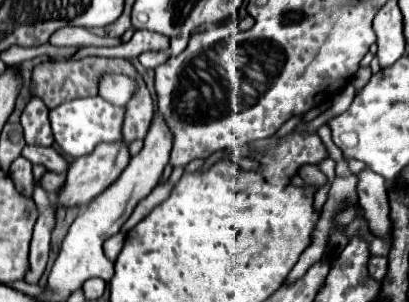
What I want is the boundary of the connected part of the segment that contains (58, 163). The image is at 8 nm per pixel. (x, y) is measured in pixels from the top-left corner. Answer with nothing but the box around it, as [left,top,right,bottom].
[23,145,69,173]

